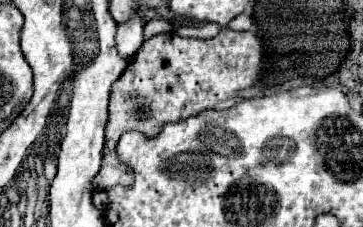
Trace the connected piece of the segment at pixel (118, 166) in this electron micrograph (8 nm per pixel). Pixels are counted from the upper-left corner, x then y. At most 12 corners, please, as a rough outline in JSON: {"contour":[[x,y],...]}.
{"contour":[[146,39],[112,85],[94,191],[130,187],[116,143],[256,85],[262,41]]}

